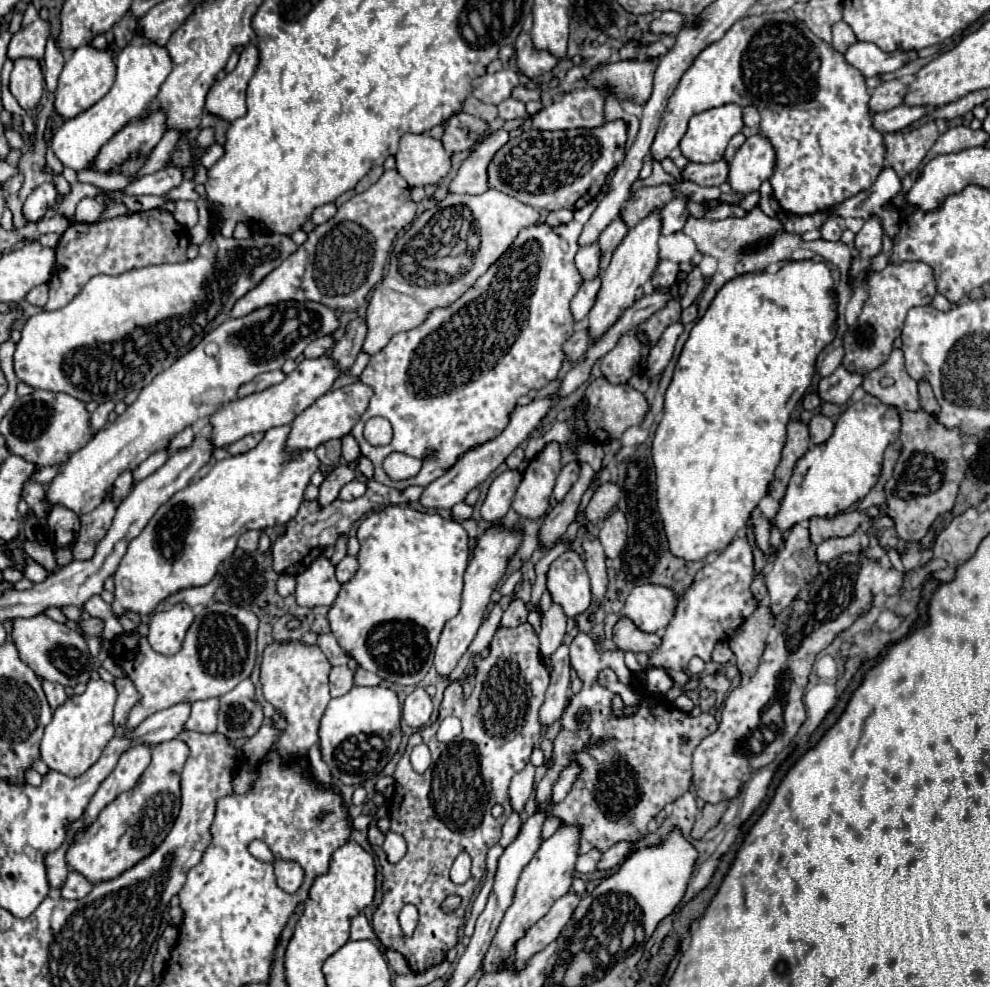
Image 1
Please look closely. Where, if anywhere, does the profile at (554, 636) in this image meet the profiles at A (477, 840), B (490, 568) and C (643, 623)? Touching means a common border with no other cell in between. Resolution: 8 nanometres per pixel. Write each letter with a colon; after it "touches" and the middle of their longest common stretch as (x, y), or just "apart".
A: touches (539, 646)
B: apart
C: apart

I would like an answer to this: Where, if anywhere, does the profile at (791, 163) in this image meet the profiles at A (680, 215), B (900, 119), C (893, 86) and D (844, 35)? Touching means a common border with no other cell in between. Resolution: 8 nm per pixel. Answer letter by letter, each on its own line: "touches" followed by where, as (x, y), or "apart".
A: apart
B: touches (873, 125)
C: touches (869, 104)
D: touches (836, 49)

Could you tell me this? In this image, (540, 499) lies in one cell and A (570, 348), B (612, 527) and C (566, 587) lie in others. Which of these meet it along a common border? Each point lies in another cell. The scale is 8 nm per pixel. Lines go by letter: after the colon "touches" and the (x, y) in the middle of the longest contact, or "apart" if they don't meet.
A: apart
B: apart
C: apart

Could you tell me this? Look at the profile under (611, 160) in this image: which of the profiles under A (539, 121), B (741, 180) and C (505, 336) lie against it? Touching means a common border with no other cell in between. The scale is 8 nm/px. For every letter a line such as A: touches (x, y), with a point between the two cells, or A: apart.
A: touches (567, 129)
B: apart
C: touches (585, 204)

